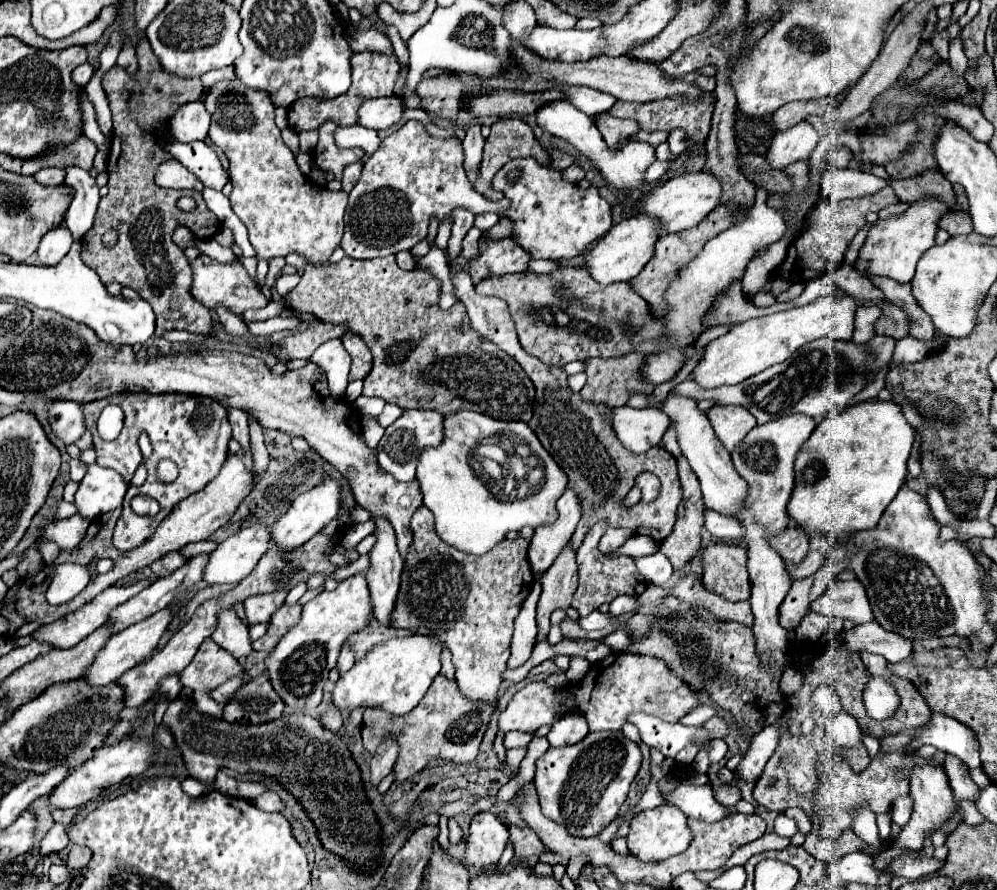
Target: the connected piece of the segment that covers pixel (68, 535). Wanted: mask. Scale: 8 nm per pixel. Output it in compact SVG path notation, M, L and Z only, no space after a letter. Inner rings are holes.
M79 513L64 518L64 520L54 520L54 522L50 520L42 528L40 540L52 540L60 546L60 550L76 548L80 544L80 540L84 538L88 524L90 522L86 522L86 518L83 518Z

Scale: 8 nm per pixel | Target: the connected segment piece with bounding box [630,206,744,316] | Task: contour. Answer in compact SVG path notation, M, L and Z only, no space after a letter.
M718 206L718 210L714 210L714 214L708 214L698 226L694 226L690 230L682 230L678 234L666 234L666 236L658 238L652 260L642 268L642 272L636 278L630 280L632 290L648 302L652 316L664 316L664 304L662 304L664 302L664 292L666 292L666 286L670 284L670 280L680 272L680 268L686 266L704 248L704 244L710 238L718 236L722 230L726 230L726 226L736 224L742 216L744 216L744 212L740 212L738 216L732 216L732 212L726 206Z

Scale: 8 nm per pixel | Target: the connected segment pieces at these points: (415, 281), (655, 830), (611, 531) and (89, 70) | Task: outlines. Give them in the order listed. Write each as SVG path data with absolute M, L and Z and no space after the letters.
M288 254L286 260L294 267L304 268L300 284L280 302L272 300L262 310L246 310L246 320L268 320L278 316L284 308L292 308L298 312L312 312L322 322L346 322L348 330L366 340L374 356L372 370L364 378L364 396L378 396L388 404L402 406L404 410L436 410L444 416L456 410L474 410L496 420L530 422L534 384L514 358L472 330L464 304L454 304L446 312L438 308L441 282L430 272L400 270L394 256L378 260L340 260L338 264L326 262L326 266L310 266L310 262L300 254Z
M662 804L654 810L646 810L634 816L630 826L630 838L626 838L626 842L628 842L628 850L640 862L660 862L686 850L686 846L692 842L692 834L690 834L686 816L678 808Z
M606 528L606 532L600 538L598 548L600 548L602 554L608 554L608 552L616 550L618 546L622 546L630 536L632 536L632 532L626 530L626 528Z
M84 62L84 64L80 64L76 70L74 70L74 82L78 84L78 86L86 86L90 80L92 80L92 76L94 76L94 66L92 64L88 64L88 62Z

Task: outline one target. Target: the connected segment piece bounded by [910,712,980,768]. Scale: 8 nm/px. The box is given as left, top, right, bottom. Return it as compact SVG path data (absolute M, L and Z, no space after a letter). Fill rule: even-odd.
M934 712L924 724L919 738L912 741L910 748L918 749L922 745L936 746L940 752L958 756L968 768L980 766L980 748L974 732L962 722Z

